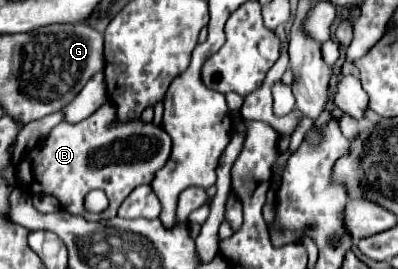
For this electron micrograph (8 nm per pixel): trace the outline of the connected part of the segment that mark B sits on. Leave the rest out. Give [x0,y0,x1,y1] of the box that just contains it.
[17,101,171,221]

